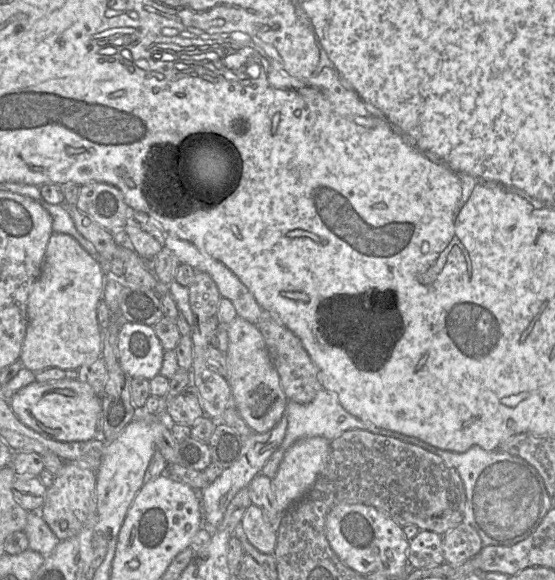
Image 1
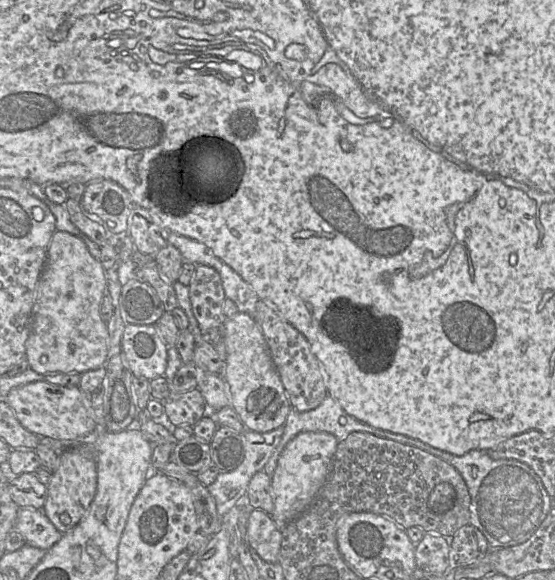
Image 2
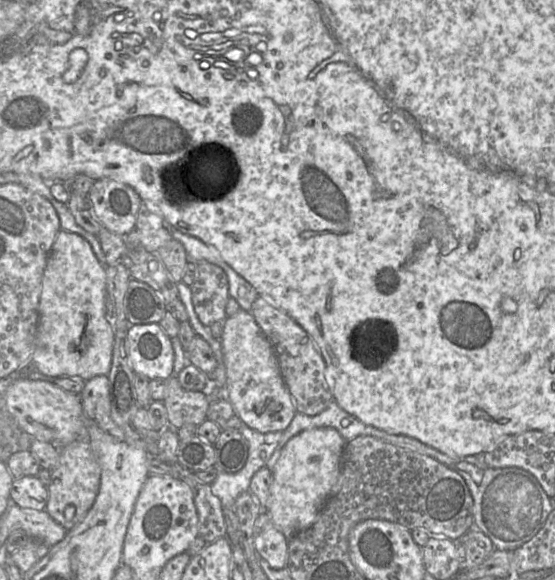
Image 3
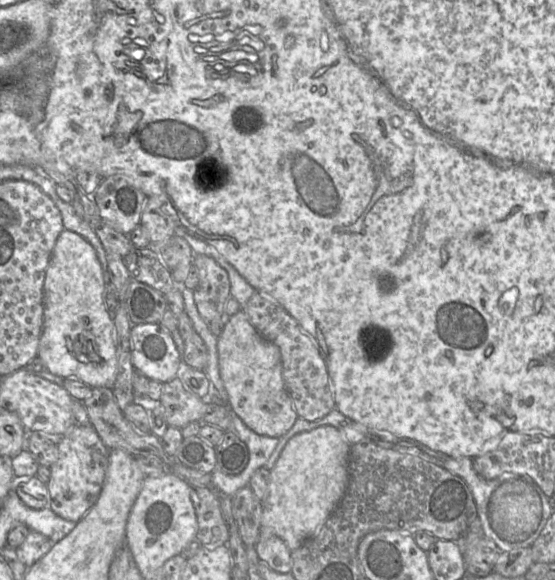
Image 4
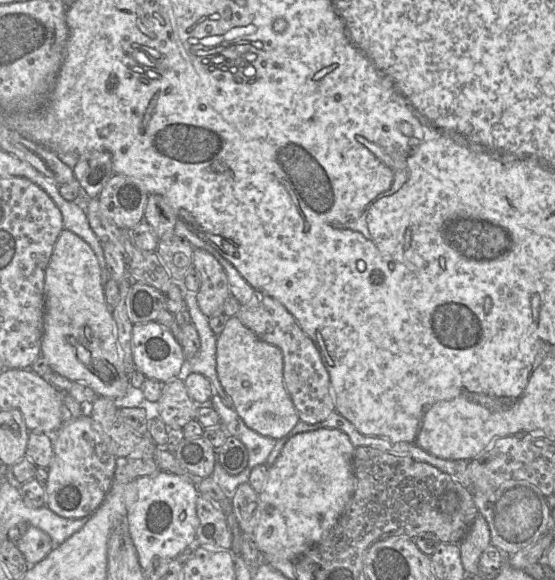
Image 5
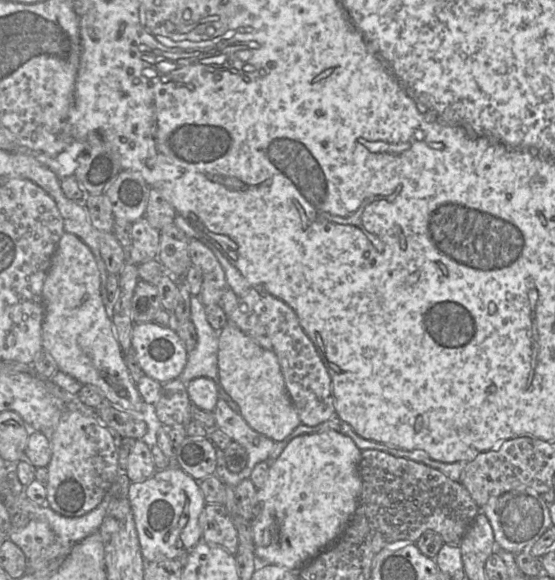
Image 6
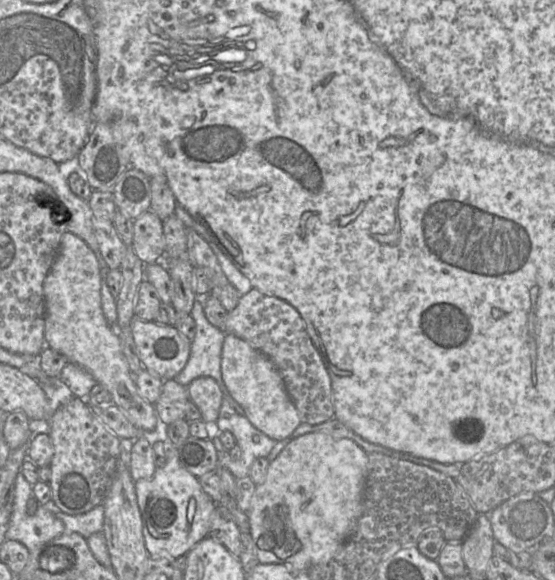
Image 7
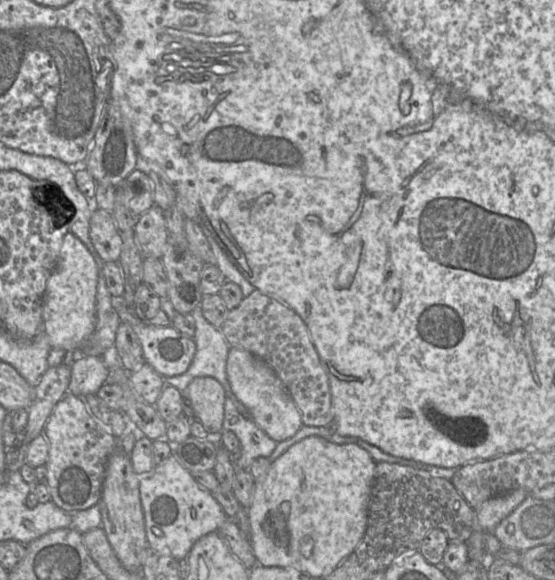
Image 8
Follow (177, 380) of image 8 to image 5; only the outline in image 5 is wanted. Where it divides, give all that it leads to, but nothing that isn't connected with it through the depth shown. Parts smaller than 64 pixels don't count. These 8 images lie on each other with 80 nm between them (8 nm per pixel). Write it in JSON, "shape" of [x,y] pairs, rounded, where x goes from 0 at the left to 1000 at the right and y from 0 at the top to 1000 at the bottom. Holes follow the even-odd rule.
{"shape":[[[332,502],[330,514],[346,559],[357,572],[362,597],[357,609],[346,619],[332,622],[326,643],[351,641],[368,647],[380,657],[404,695],[411,702],[423,705],[418,686],[404,672],[391,647],[391,578],[380,569],[375,547],[360,534],[351,509],[353,505],[350,503]]]}

